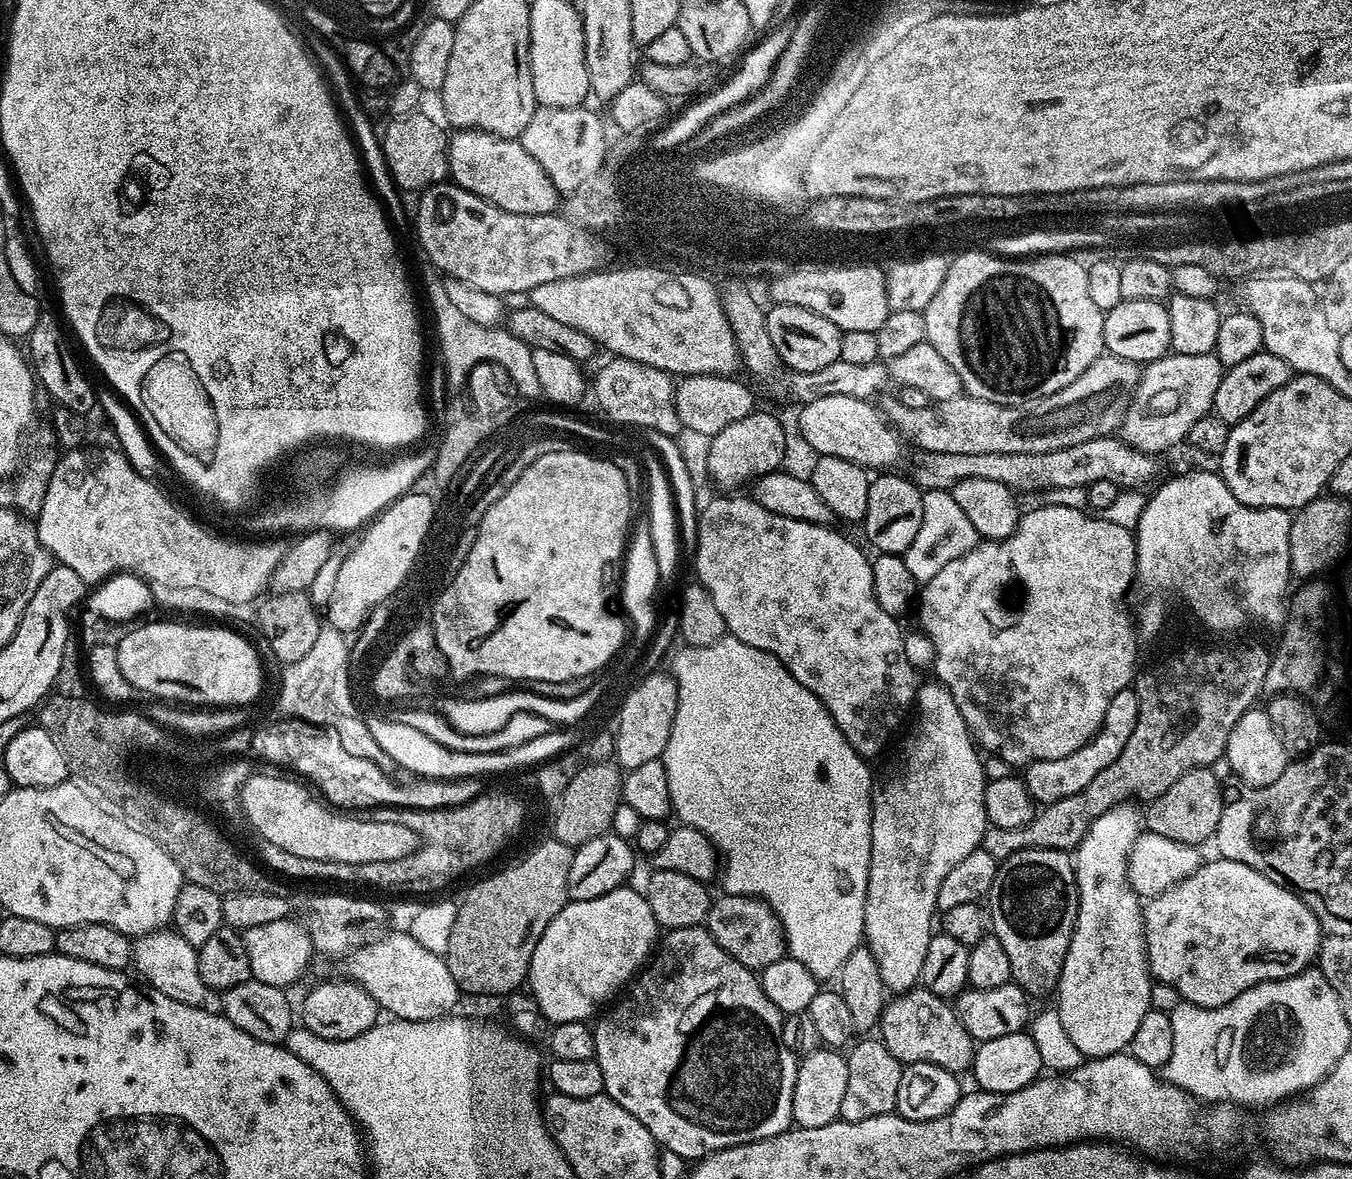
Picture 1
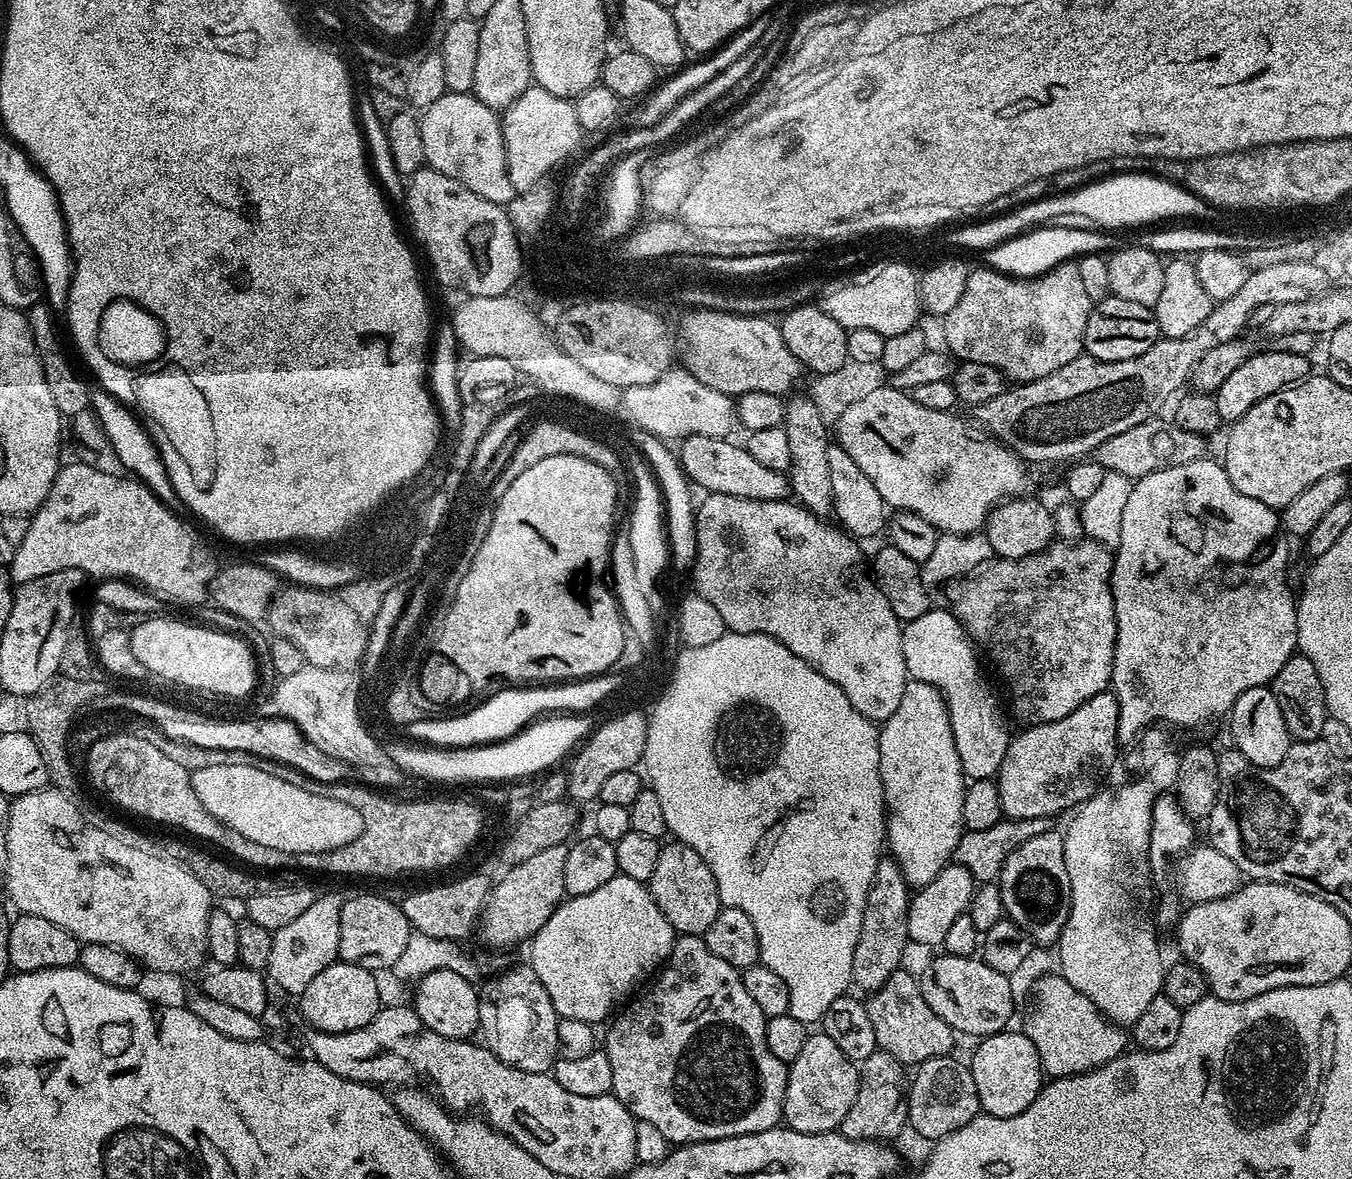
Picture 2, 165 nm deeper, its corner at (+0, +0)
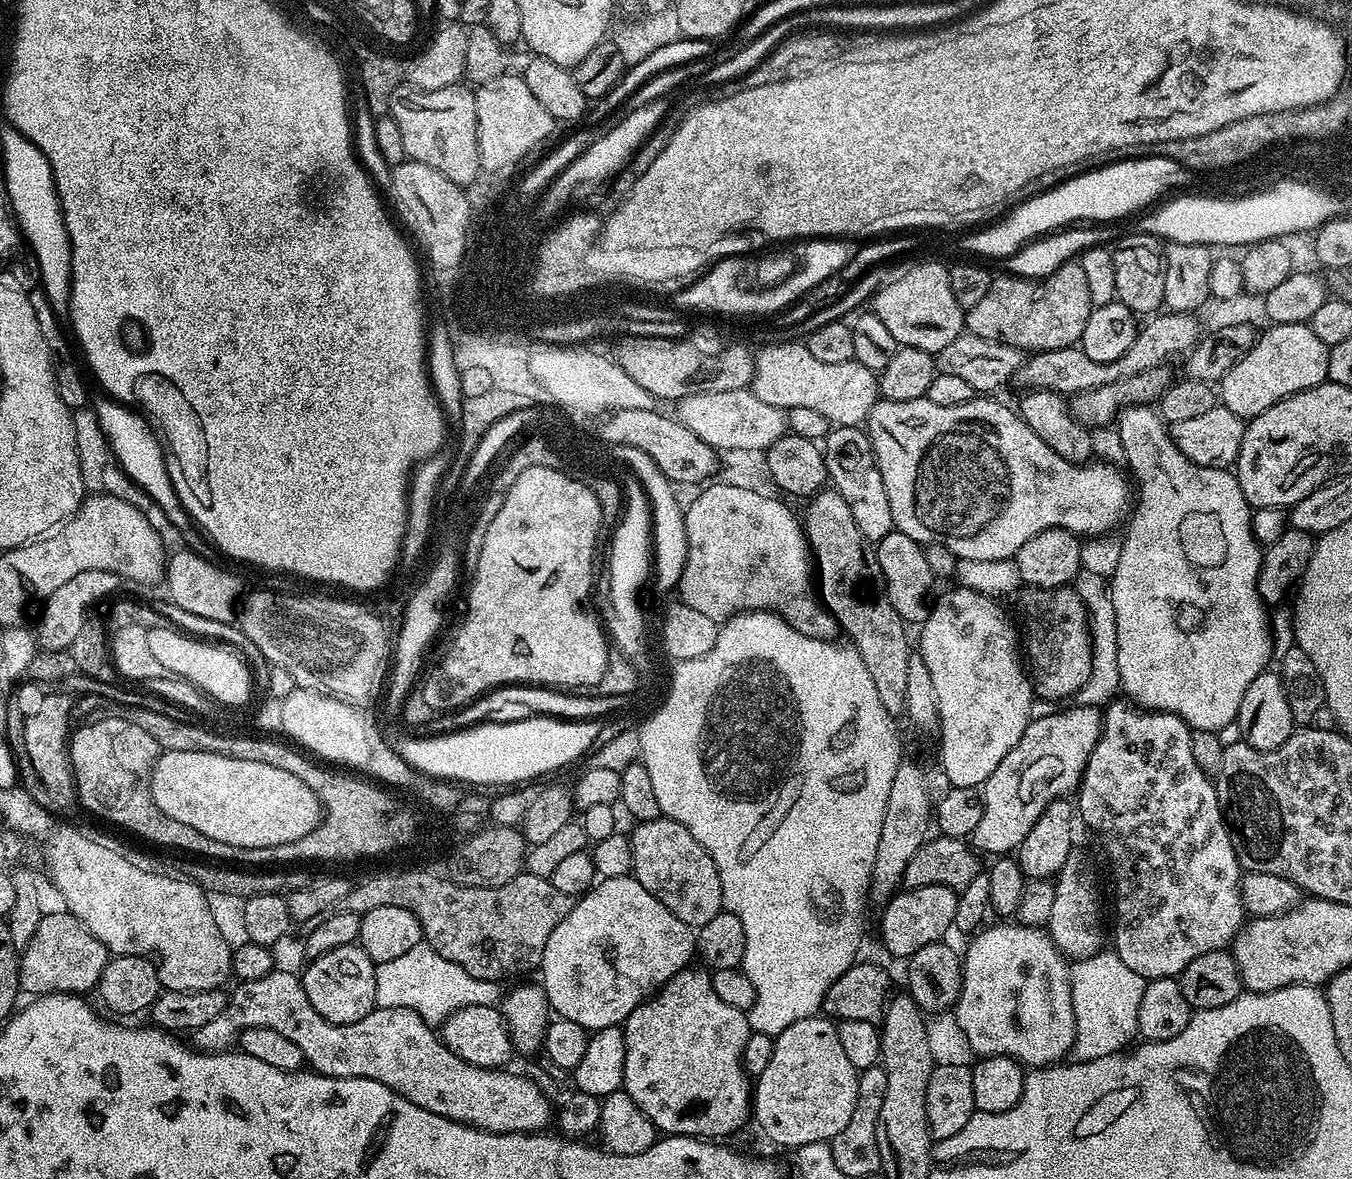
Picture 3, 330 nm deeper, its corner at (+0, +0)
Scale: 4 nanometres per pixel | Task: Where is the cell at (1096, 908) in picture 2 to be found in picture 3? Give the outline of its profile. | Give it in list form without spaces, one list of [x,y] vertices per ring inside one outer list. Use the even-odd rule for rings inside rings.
[[[1079,855],[1069,856],[1063,868],[1055,877],[1056,897],[1050,914],[1050,922],[1046,931],[1052,937],[1057,948],[1068,958],[1083,958],[1101,951],[1106,936],[1100,933],[1100,892],[1088,873],[1088,868],[1078,858]]]

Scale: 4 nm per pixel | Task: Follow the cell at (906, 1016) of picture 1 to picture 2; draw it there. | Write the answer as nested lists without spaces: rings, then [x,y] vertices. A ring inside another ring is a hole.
[[[904,971],[890,974],[888,981],[875,994],[867,997],[866,1007],[870,1022],[874,1022],[877,1049],[898,1058],[900,1064],[919,1066],[930,1058],[949,1055],[958,1036],[949,1024],[934,1014],[934,1010],[930,1010],[920,989],[919,979]]]

